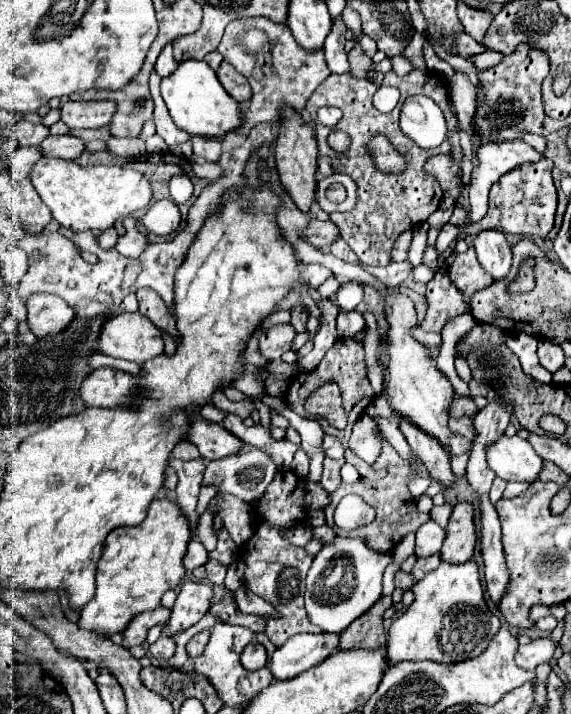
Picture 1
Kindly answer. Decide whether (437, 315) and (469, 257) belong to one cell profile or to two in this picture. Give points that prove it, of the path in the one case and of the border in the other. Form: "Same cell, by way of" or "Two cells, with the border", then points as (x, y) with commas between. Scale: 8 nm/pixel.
Two cells, with the border (447, 267), (452, 284), (463, 292), (463, 297), (468, 302)

